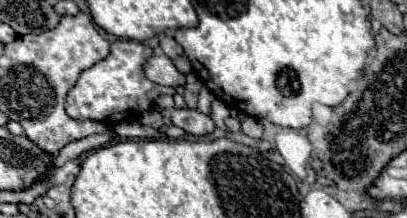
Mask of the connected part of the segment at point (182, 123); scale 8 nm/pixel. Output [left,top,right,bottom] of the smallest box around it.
[171,108,215,136]

